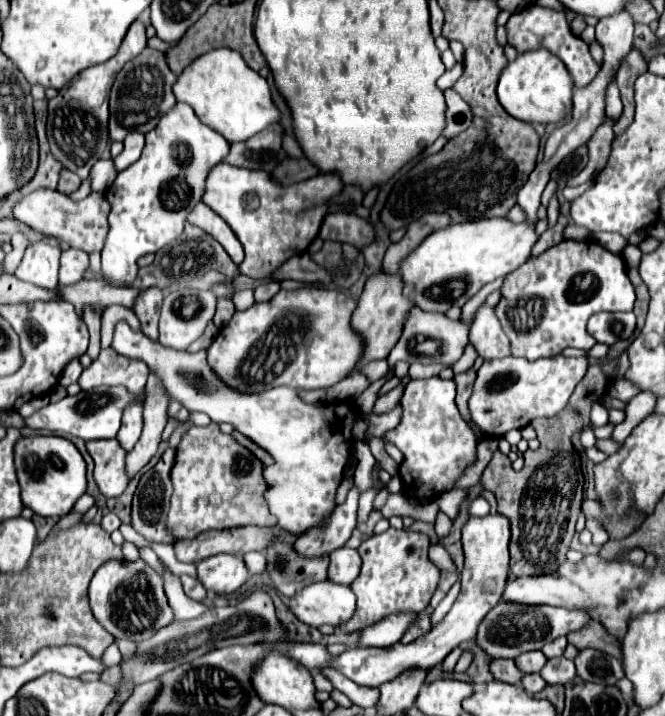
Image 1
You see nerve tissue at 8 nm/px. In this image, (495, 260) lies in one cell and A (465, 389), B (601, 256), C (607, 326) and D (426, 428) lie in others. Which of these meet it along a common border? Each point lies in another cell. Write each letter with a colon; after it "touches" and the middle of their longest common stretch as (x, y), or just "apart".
A: apart
B: touches (517, 268)
C: apart
D: apart

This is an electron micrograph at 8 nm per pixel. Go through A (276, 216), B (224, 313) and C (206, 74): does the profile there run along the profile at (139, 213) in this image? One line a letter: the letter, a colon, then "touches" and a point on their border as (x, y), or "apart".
A: touches (206, 178)
B: apart
C: touches (202, 121)

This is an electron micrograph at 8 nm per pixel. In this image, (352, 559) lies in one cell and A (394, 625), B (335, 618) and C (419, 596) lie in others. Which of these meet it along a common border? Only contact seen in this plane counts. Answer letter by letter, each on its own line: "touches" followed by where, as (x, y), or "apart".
A: apart
B: touches (338, 583)
C: touches (360, 567)

